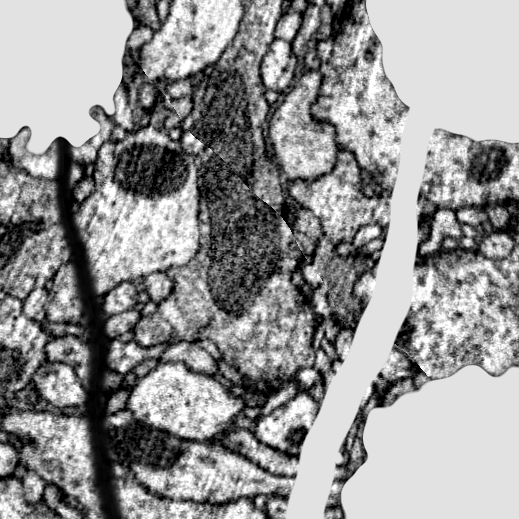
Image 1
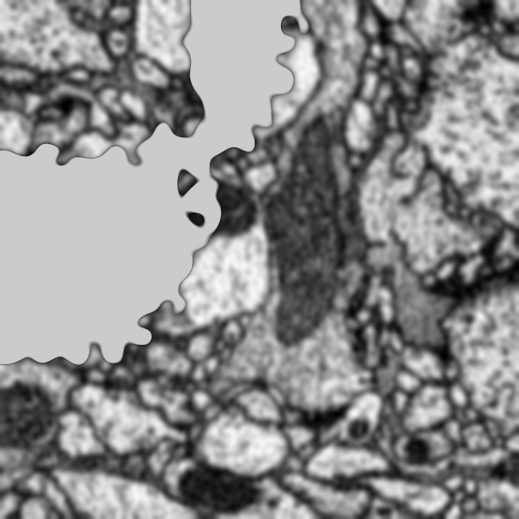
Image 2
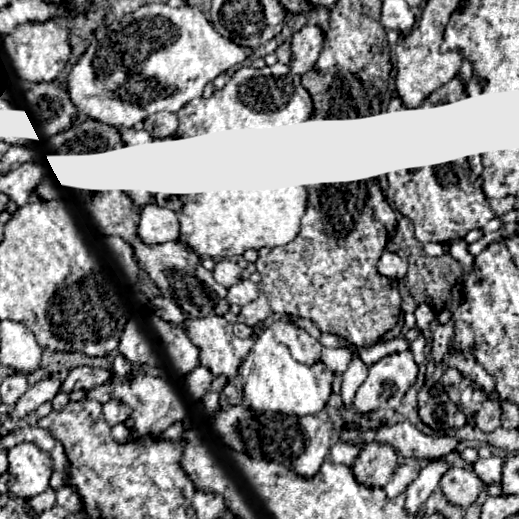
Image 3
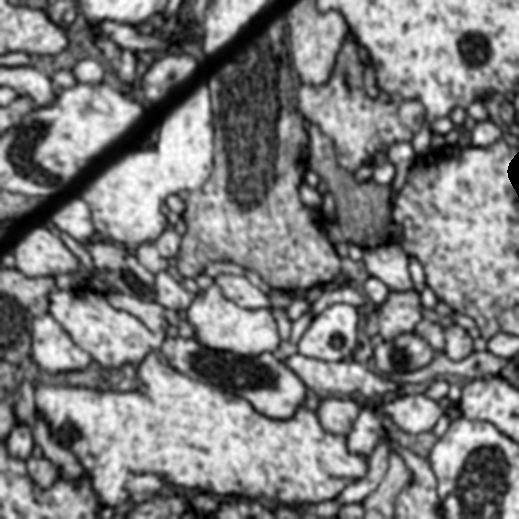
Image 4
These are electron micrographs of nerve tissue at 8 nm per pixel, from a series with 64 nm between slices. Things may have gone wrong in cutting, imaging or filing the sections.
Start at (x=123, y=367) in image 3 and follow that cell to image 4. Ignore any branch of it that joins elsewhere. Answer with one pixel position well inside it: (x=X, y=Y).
(x=199, y=436)

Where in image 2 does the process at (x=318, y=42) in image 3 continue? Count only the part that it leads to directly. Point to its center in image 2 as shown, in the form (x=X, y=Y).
(x=257, y=178)

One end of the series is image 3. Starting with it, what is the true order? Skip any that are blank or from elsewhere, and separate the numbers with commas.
3, 4, 2, 1

